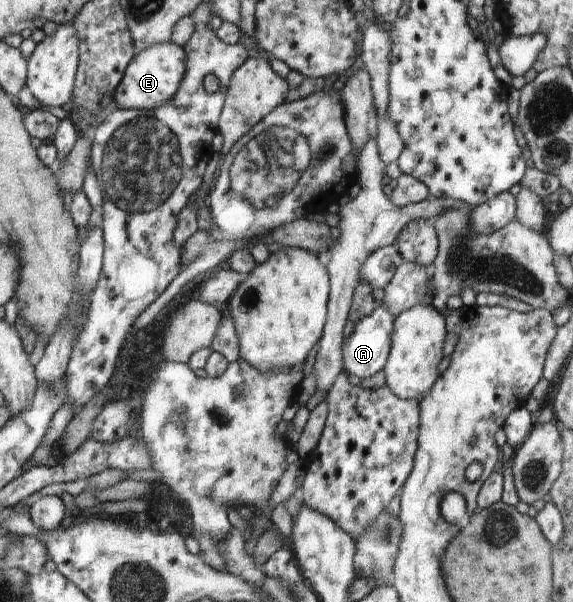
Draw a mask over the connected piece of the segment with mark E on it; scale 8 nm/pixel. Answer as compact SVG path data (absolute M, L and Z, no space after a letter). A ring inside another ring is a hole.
M171 42L158 43L138 53L126 67L125 77L113 99L121 109L154 110L173 99L178 93L186 73L184 47Z

